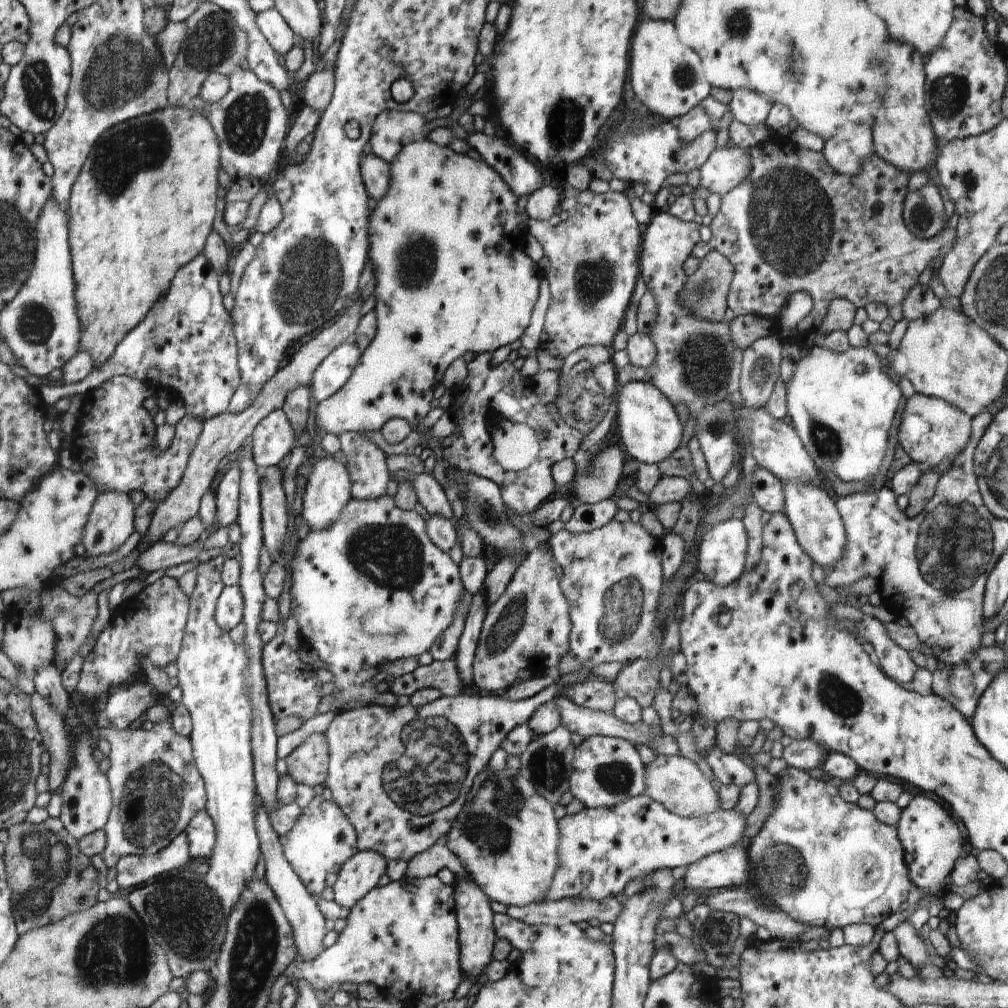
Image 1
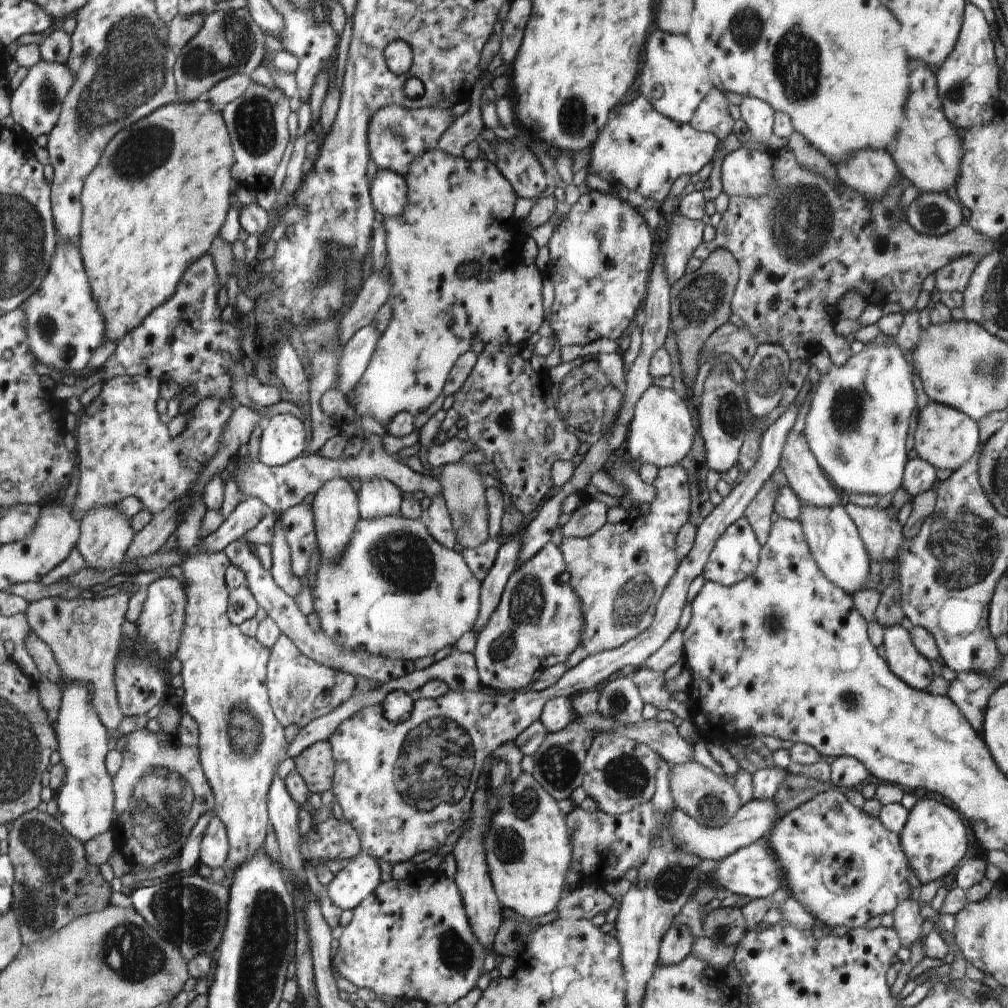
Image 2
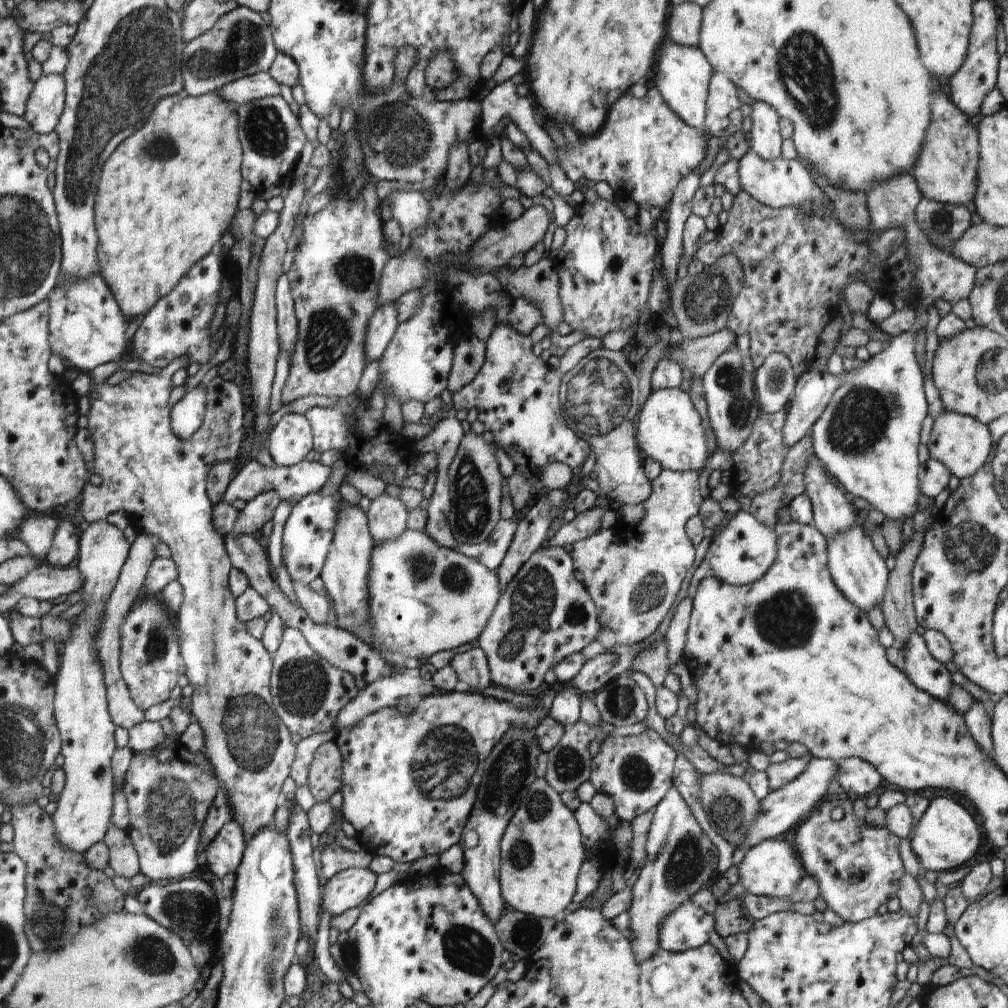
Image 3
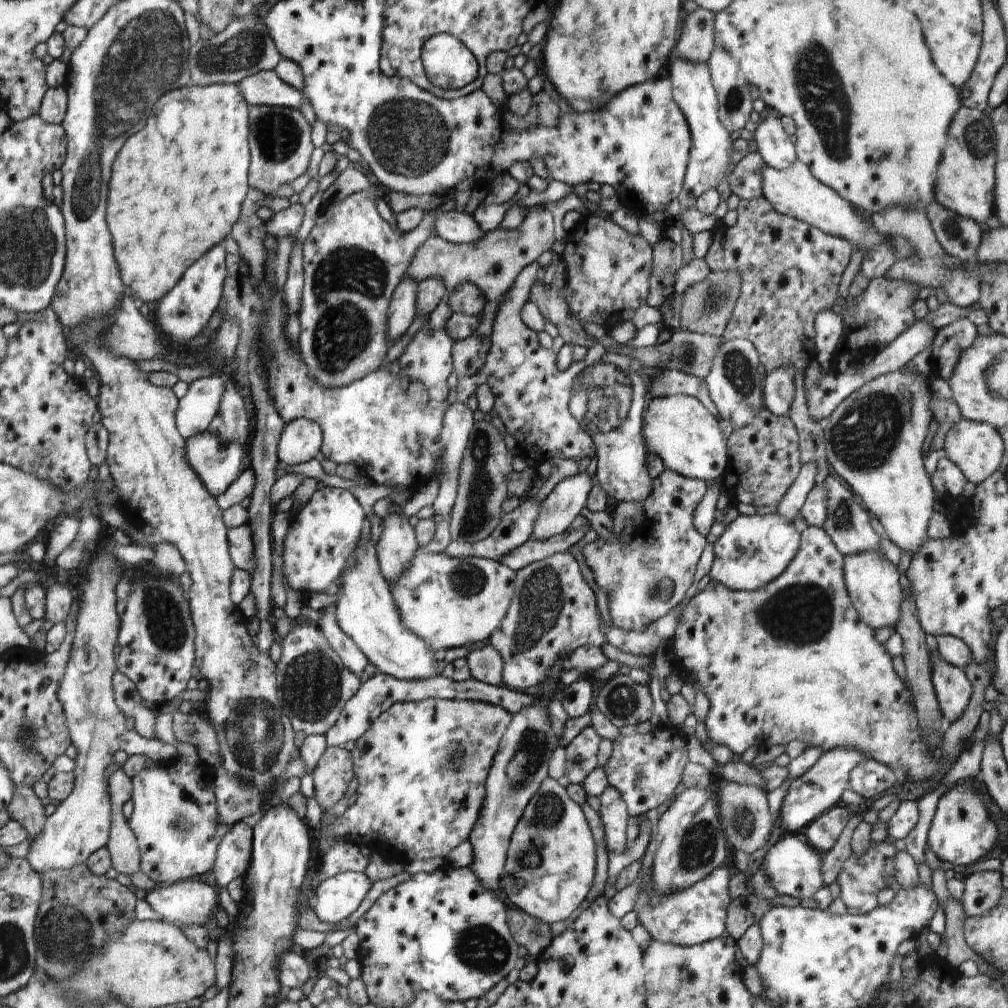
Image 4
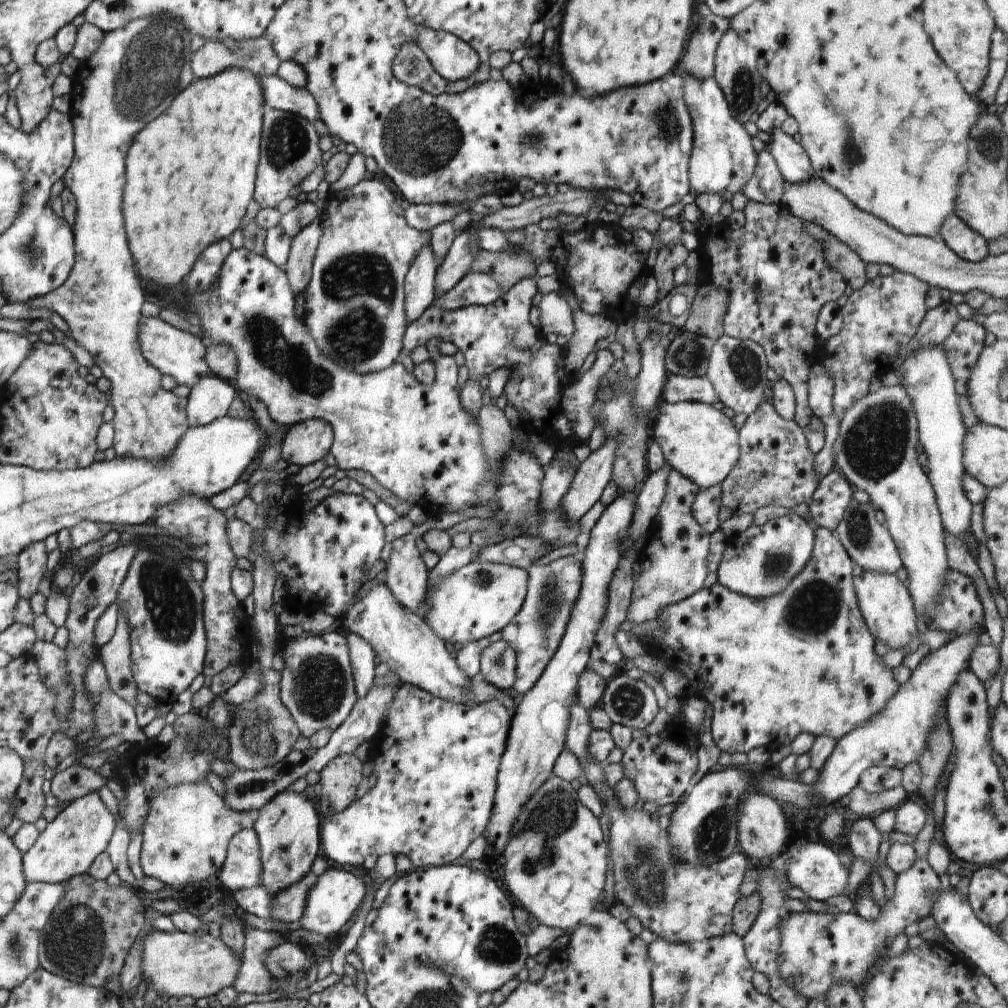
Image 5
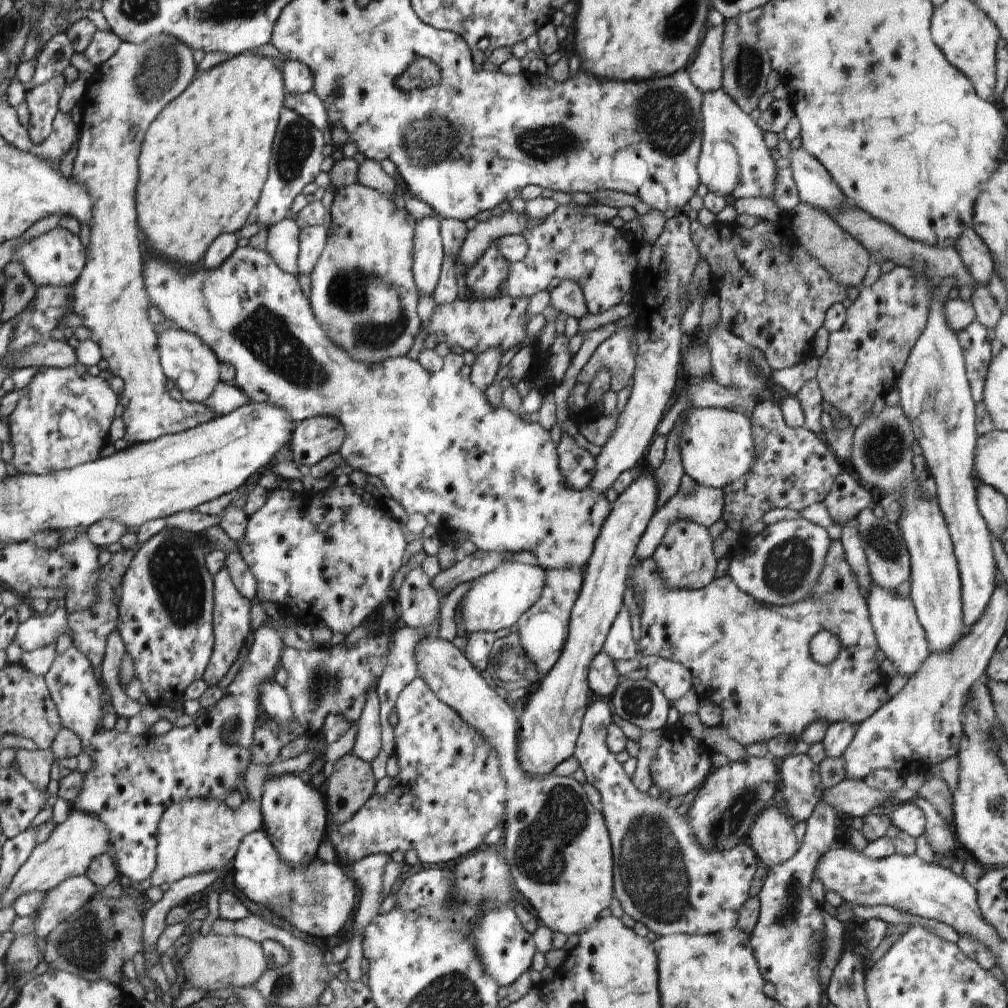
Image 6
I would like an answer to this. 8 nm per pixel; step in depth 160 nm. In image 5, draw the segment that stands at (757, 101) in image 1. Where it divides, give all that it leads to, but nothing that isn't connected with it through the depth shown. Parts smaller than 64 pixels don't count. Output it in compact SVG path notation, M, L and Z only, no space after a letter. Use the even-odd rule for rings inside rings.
M781 127L769 134L770 154L775 158L779 171L788 183L801 183L813 176L809 156L802 145Z

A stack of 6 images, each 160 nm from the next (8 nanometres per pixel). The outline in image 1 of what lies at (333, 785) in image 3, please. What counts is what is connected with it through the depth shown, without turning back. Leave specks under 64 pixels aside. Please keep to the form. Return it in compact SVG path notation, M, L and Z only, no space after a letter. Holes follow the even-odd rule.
M312 733L286 758L287 774L296 784L324 785L330 770L330 744L327 735Z

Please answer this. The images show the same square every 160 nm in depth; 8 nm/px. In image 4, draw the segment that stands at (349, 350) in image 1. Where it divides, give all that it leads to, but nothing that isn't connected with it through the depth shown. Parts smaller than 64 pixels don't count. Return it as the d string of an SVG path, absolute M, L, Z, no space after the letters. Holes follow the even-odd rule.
M407 276L400 284L396 285L389 304L387 320L387 336L390 344L400 340L401 336L408 330L416 314L416 287L415 283Z

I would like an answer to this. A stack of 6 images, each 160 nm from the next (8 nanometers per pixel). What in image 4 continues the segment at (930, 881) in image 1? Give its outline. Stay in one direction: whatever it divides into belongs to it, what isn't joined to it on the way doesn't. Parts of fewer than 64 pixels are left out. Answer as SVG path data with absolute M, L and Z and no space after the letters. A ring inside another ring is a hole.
M957 784L939 799L927 836L932 852L946 867L968 866L992 850L998 838L996 824L990 820L983 796Z

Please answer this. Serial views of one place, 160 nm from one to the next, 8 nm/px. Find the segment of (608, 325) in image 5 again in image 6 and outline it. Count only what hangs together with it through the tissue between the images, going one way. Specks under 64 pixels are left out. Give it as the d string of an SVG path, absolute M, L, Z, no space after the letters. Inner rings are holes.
M562 279L560 283L550 291L551 305L560 313L574 316L578 320L588 313L585 298L576 281Z

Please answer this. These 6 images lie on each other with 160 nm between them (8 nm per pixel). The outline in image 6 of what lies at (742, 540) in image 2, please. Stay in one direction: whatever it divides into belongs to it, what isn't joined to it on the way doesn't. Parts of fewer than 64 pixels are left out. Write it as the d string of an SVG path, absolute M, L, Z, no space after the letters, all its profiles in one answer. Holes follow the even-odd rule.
M799 517L797 519L782 519L775 524L769 524L756 534L748 542L746 550L733 550L729 555L730 561L728 576L740 587L740 590L746 591L752 599L758 604L765 605L789 605L802 599L805 599L810 593L811 588L819 581L828 549L832 540L824 527L815 525Z

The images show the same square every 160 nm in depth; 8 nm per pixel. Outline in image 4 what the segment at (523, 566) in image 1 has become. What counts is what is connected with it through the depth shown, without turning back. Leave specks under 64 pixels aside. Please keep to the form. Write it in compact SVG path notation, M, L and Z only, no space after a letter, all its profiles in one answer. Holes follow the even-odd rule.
M568 551L556 553L552 556L543 558L542 560L533 562L520 570L515 571L517 574L514 580L514 598L512 598L510 610L503 618L502 624L489 637L489 644L492 645L503 658L503 682L509 689L515 691L528 692L528 688L534 688L538 684L542 684L547 680L548 668L553 668L552 664L558 660L558 656L565 654L565 659L570 652L575 652L580 646L602 646L602 644L612 644L622 652L636 654L638 656L650 656L654 652L654 642L658 638L666 638L667 642L671 642L675 634L676 618L674 614L664 615L660 617L660 622L656 622L656 626L650 626L652 632L643 631L627 631L626 629L616 628L614 625L606 625L600 622L599 610L596 606L596 598L594 591L588 588L588 584L582 578L582 570L578 566L578 562L572 558L572 554Z

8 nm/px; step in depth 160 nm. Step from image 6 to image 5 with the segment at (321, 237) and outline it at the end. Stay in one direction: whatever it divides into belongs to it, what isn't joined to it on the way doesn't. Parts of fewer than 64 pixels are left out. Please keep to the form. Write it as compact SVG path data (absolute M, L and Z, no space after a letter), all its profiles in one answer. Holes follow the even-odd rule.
M317 216L302 232L294 236L290 258L286 264L287 277L296 296L304 295L311 279L311 266L322 236L322 219Z

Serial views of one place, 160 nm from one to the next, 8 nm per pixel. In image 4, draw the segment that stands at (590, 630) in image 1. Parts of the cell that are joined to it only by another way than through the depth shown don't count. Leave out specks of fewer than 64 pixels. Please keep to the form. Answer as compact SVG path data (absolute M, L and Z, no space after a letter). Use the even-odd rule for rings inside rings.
M665 468L660 476L653 479L652 497L644 504L646 516L652 516L654 520L654 544L652 540L642 542L639 534L636 536L634 533L634 538L626 544L621 541L622 536L615 537L612 534L607 540L598 537L583 547L582 554L593 572L595 583L607 593L610 618L616 628L643 631L649 624L668 614L672 608L676 608L684 598L686 590L694 580L694 570L706 542L694 523L695 510L706 496L706 492L707 487L703 480L688 478Z

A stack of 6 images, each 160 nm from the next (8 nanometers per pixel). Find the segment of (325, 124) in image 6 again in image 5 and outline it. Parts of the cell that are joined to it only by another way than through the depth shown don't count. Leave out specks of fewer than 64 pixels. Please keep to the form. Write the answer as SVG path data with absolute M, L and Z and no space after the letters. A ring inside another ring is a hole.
M277 74L260 77L264 90L265 106L296 113L314 123L319 119L316 100L305 88L296 88Z

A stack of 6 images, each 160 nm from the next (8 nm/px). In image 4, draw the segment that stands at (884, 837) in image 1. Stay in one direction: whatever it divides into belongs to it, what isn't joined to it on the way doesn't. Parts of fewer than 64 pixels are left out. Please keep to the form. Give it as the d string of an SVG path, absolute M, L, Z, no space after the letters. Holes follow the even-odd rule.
M834 805L806 827L810 846L825 855L838 840L850 815L845 806ZM890 836L878 844L871 841L862 856L851 855L842 864L835 881L840 885L842 902L851 915L863 915L874 910L878 906L877 892L889 887L888 880L896 872L895 856L898 852L893 842Z

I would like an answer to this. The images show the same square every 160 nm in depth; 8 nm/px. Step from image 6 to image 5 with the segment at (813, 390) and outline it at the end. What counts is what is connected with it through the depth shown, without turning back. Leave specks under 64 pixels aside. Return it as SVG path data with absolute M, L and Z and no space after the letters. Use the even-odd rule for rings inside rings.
M748 200L743 211L743 227L735 231L729 230L726 236L721 238L702 235L695 250L704 264L705 273L710 275L709 280L727 291L727 311L723 316L725 334L740 340L757 342L764 349L770 370L790 383L795 394L794 422L803 430L808 439L808 448L815 455L822 450L825 443L825 426L813 414L808 402L807 378L811 365L816 362L815 326L820 309L827 302L838 300L844 294L847 282L839 270L826 262L822 243L809 234L803 222L790 213L784 204L764 205ZM682 243L662 245L657 253L653 276L657 282L657 300L662 300L675 286L673 274L688 258L689 251Z

